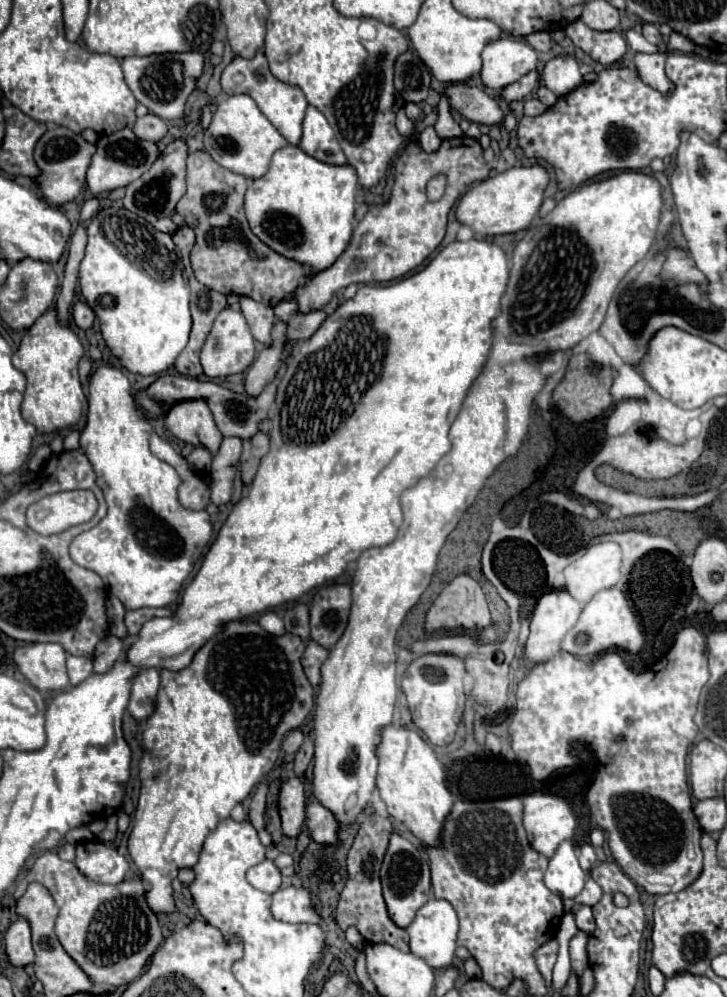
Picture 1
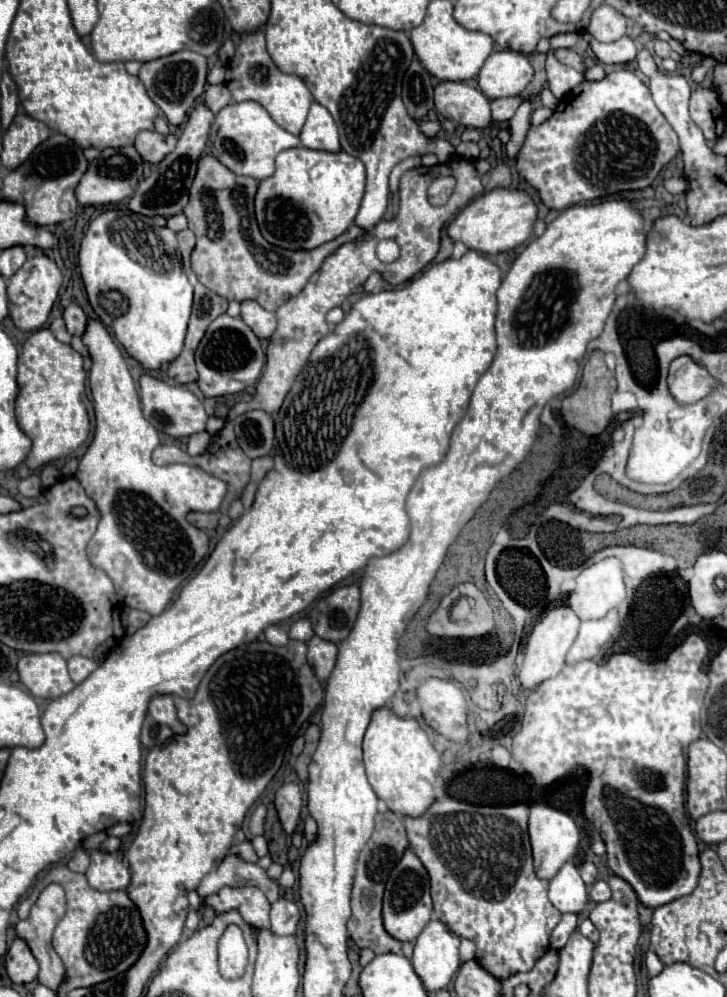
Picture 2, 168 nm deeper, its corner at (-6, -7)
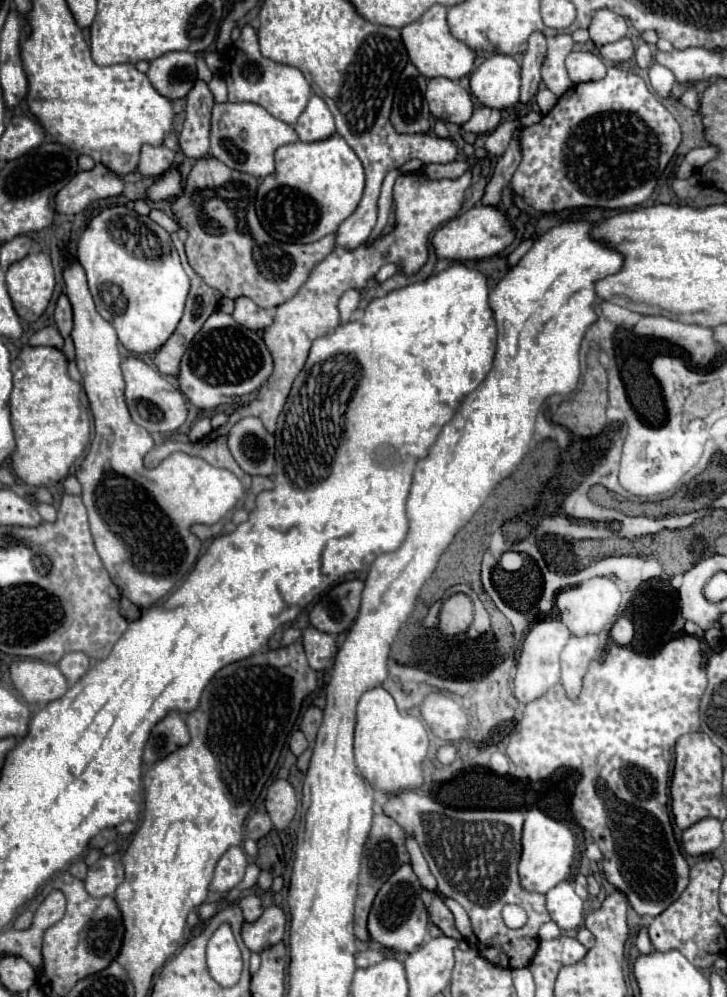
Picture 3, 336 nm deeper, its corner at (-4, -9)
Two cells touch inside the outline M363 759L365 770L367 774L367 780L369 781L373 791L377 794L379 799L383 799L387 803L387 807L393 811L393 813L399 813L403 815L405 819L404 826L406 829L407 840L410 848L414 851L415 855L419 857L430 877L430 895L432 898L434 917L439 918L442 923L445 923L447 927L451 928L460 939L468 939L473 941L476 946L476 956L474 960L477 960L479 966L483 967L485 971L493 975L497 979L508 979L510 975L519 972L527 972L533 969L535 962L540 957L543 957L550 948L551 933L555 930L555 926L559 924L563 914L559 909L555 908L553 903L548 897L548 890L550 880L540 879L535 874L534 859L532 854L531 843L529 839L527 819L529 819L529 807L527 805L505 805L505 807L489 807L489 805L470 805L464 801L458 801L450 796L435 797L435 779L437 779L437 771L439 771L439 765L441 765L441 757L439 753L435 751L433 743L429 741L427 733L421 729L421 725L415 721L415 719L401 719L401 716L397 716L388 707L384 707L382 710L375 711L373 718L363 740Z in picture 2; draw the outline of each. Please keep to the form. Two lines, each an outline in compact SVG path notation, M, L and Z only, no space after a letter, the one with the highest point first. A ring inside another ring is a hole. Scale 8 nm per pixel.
M384 707L382 710L375 711L364 735L362 746L367 780L377 797L383 799L393 813L399 813L403 817L417 818L425 814L430 809L430 805L438 799L435 797L435 779L441 765L441 757L435 751L433 743L429 741L427 733L421 729L421 725L415 719L401 719L401 716Z
M440 796L435 803L430 805L425 814L421 817L412 818L405 817L403 819L406 829L407 840L410 848L414 851L415 855L419 857L430 877L430 895L432 898L434 917L439 918L442 923L451 928L460 939L468 939L473 941L476 946L476 956L479 966L483 967L485 971L493 975L497 979L508 979L510 975L519 972L527 972L533 969L535 962L540 957L543 957L550 948L551 933L555 930L555 926L559 924L563 914L559 909L555 908L553 903L548 897L548 890L550 880L540 879L535 874L534 859L532 854L531 843L529 839L527 819L529 819L529 807L527 805L505 805L505 807L489 807L489 805L470 805L464 801L458 801L450 796Z

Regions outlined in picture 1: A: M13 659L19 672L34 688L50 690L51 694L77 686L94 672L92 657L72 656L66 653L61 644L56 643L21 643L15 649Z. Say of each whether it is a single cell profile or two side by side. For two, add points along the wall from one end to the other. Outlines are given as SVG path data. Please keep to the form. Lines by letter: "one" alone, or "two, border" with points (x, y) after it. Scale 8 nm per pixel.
A: two, border (67, 654), (65, 656), (65, 667), (70, 685)

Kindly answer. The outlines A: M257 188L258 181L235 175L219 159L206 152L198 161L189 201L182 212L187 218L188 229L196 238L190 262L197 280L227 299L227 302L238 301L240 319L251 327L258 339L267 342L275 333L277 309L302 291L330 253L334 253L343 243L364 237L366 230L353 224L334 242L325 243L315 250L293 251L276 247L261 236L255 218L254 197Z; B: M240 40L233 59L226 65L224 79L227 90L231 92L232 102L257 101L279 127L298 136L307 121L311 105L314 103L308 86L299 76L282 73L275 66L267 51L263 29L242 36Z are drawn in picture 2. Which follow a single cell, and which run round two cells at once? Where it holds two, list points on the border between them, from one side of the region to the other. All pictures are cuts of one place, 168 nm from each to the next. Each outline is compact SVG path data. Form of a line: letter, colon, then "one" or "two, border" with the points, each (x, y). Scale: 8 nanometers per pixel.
A: two, border (240, 303), (243, 300), (251, 299), (267, 310), (275, 312)
B: one

